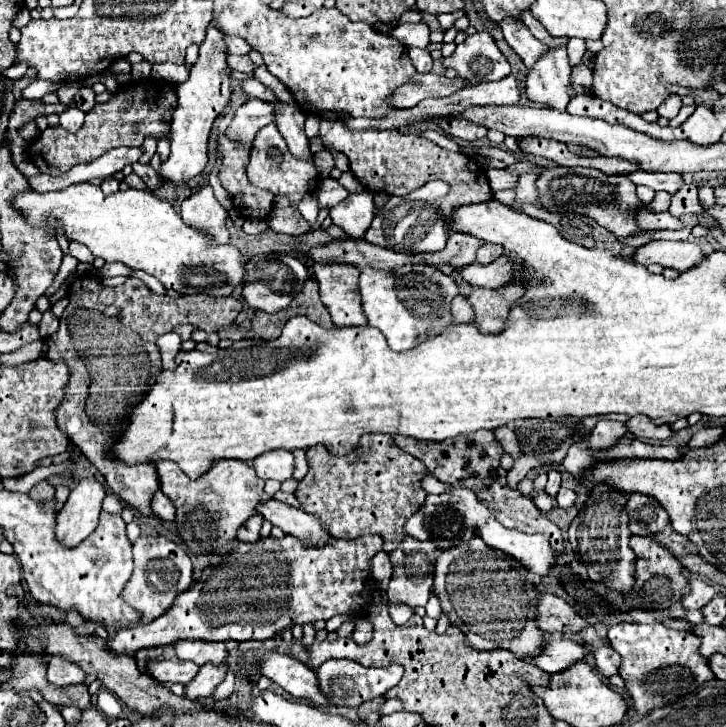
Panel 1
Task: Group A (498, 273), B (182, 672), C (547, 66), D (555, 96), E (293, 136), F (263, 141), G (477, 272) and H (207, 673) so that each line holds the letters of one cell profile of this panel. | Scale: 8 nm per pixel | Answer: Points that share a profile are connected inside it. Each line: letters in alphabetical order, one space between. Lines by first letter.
A G
B
C D
E
F
H

